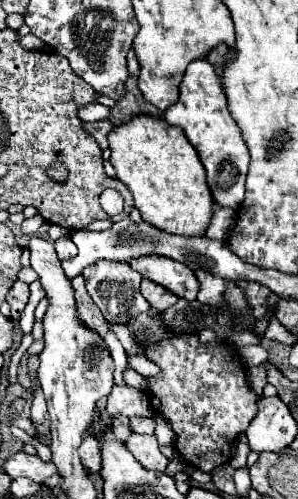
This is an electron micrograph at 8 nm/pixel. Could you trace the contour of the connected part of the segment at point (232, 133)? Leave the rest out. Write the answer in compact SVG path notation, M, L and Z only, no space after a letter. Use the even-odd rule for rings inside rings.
M193 61L181 83L181 95L175 105L165 111L169 125L179 125L191 145L197 149L199 159L207 171L207 185L213 201L219 207L239 207L245 197L245 177L249 165L249 151L241 139L241 131L227 109L227 97L219 87L219 73L209 61Z

